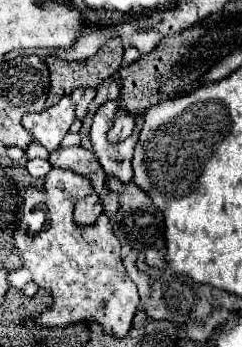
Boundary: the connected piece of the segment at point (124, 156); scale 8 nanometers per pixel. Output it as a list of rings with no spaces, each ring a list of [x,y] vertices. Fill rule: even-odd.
[[[110,101],[108,105],[102,105],[100,111],[94,115],[92,131],[90,131],[90,141],[92,147],[98,155],[98,161],[108,177],[116,177],[124,183],[132,181],[134,169],[132,169],[132,157],[134,157],[134,147],[138,141],[120,141],[120,143],[110,143],[106,133],[110,129],[110,123],[114,121],[114,113],[118,109],[116,101]]]

